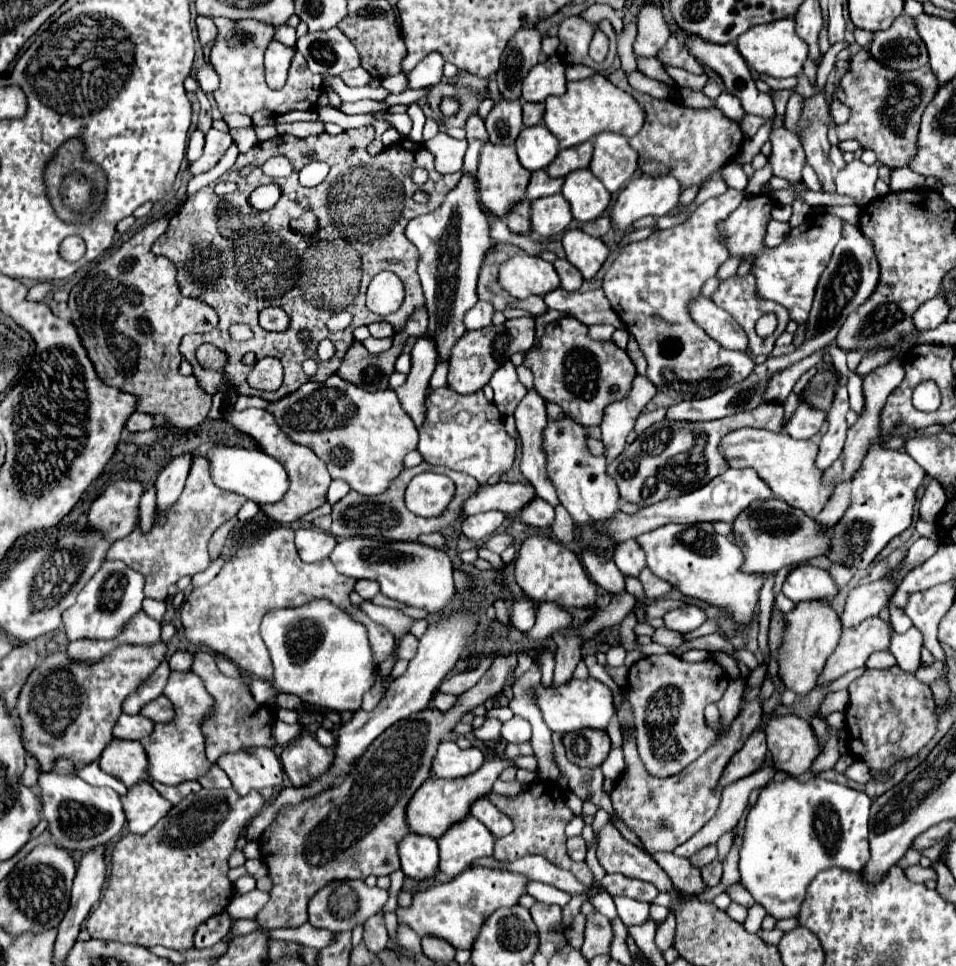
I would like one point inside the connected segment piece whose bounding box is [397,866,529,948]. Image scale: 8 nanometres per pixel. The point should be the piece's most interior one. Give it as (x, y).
(455, 911)

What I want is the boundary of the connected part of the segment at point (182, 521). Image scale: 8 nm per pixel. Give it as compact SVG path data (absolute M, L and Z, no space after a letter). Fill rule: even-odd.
M193 456L183 494L169 510L169 514L163 516L163 522L161 518L155 518L153 530L149 534L141 534L141 530L137 528L127 538L117 540L107 552L107 560L123 560L129 568L141 572L147 582L145 596L165 600L167 588L175 584L181 576L197 574L211 564L207 554L207 542L211 534L229 518L233 518L245 500L245 496L223 492L221 488L217 488L211 482L207 460L201 456Z

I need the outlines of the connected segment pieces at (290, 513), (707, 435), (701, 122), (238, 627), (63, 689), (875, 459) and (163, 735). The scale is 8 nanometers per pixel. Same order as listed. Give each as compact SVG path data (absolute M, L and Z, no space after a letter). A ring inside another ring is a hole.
M247 408L241 412L231 412L225 418L235 430L239 430L241 434L247 434L249 438L255 440L255 444L269 456L277 458L289 474L289 490L287 496L283 496L283 500L279 500L279 504L261 504L261 510L271 518L277 520L281 524L291 524L295 520L299 520L303 514L307 514L309 510L325 504L325 496L327 496L327 488L331 482L331 476L327 472L327 466L323 464L323 460L319 460L315 456L315 452L307 446L295 444L275 422L275 418L267 412L267 410L257 410L257 408Z
M763 402L759 408L751 412L739 412L735 416L725 416L721 420L711 422L677 422L677 420L661 420L649 426L633 444L629 444L623 454L619 454L609 466L607 474L617 482L621 498L627 502L635 502L639 506L649 506L665 498L675 498L679 494L693 492L703 484L711 482L715 476L725 472L729 464L719 454L721 438L727 432L751 426L765 428L769 432L783 430L783 404Z
M617 68L609 74L609 80L621 90L629 92L645 108L647 118L641 132L629 138L629 146L639 152L639 170L647 176L675 176L681 188L701 184L709 174L729 162L743 144L743 132L739 124L729 122L717 110L687 108L677 100L659 100L649 94L637 92L629 86L627 74Z
M285 526L263 533L263 538L253 542L253 546L239 548L209 584L193 588L181 606L185 638L195 646L205 646L211 652L229 658L251 676L271 680L271 658L265 642L259 636L259 624L263 616L273 608L297 608L309 604L315 598L327 598L335 606L345 608L353 620L365 624L369 632L369 644L373 648L375 666L383 664L393 654L395 636L385 626L373 622L367 614L361 614L361 610L351 608L349 592L353 590L355 580L339 574L331 560L305 564L297 554L293 534L293 528Z
M121 644L103 656L99 664L75 664L75 660L67 660L63 648L47 654L17 696L23 746L39 760L41 772L51 772L57 756L67 756L79 766L97 760L111 740L121 702L157 668L167 648L169 644Z
M881 440L873 442L853 478L851 506L833 528L833 550L829 552L829 560L843 562L855 572L863 572L891 538L911 526L915 492L923 478L923 468L907 452L883 450Z
M171 672L167 680L167 688L163 690L173 704L175 718L167 724L155 724L151 736L141 740L147 758L149 758L149 774L153 780L161 784L181 784L187 780L197 780L205 776L211 768L209 760L205 758L205 734L201 730L207 714L213 710L213 696L205 690L203 680L195 672Z

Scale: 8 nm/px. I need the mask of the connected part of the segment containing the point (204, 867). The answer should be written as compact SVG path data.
M201 790L183 798L161 818L155 828L143 836L125 834L111 854L111 878L97 908L89 914L87 930L91 938L121 944L137 944L143 948L165 946L171 950L191 950L193 934L201 922L227 908L233 898L233 886L227 880L227 858L235 850L235 842L253 816L261 812L265 800L257 790L239 796L235 790Z

